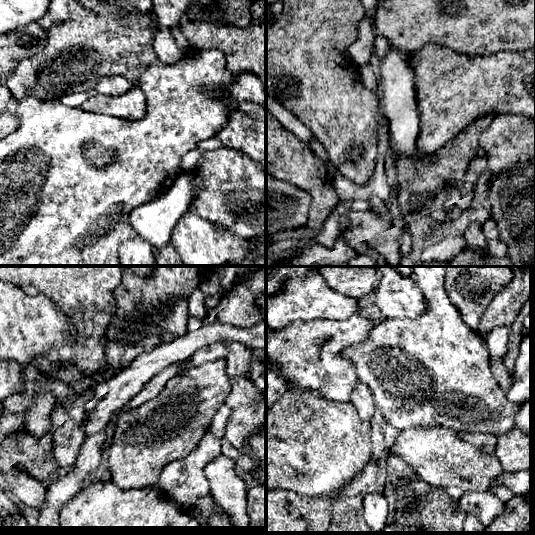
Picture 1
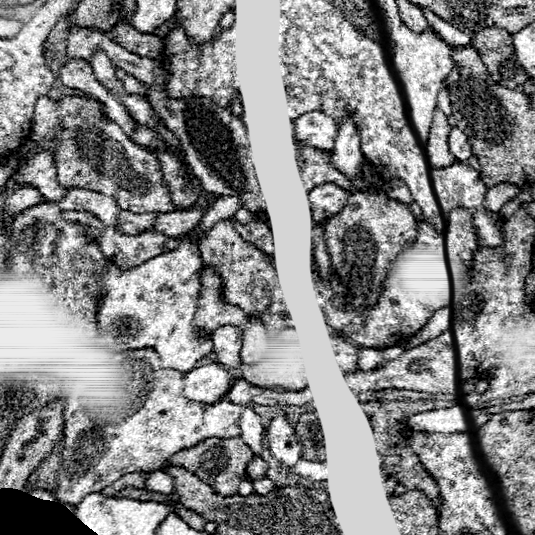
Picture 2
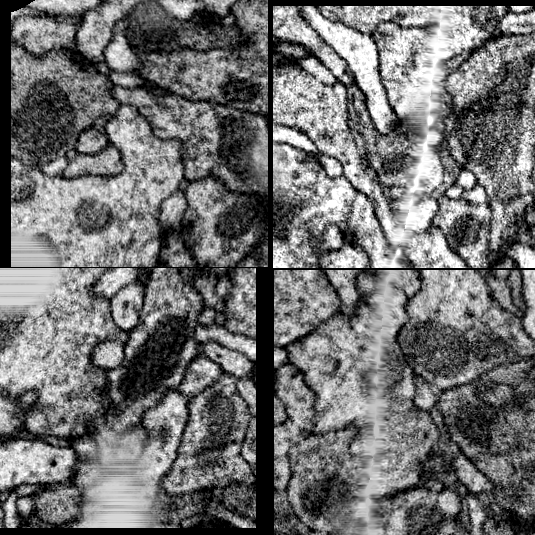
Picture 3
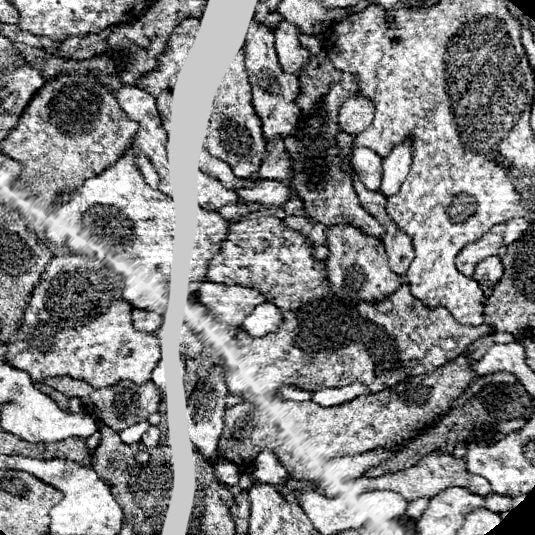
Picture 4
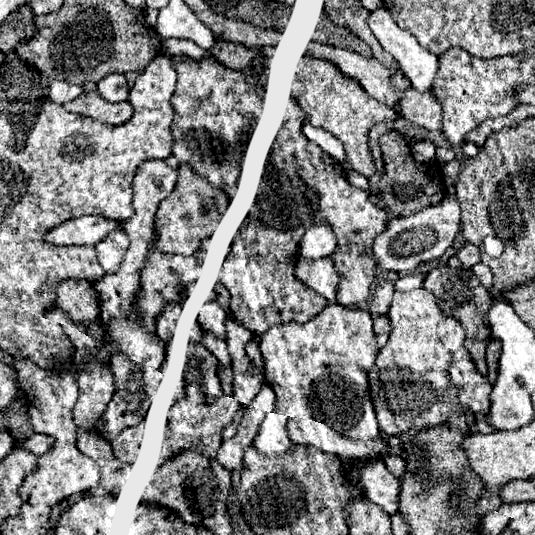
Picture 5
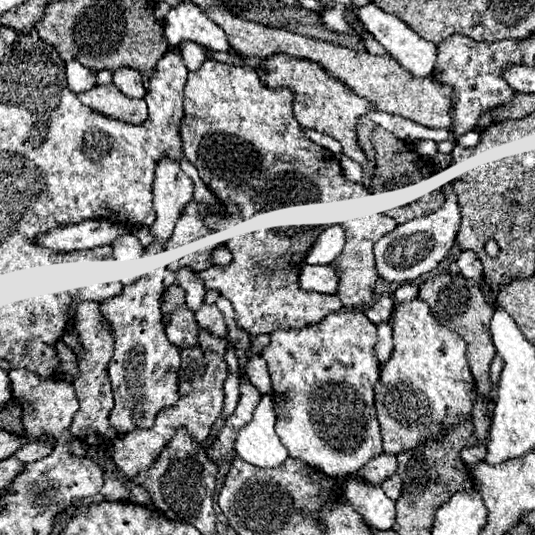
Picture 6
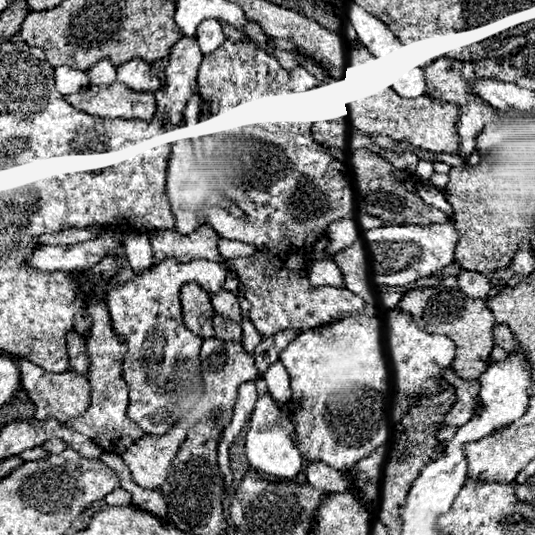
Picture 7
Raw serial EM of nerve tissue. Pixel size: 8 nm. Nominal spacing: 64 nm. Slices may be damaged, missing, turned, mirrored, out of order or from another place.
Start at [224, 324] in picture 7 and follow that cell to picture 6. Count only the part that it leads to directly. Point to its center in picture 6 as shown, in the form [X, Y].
[207, 340]

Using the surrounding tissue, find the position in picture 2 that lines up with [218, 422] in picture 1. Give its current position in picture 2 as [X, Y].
[92, 200]

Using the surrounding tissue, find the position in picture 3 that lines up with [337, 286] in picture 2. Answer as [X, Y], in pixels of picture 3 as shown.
[283, 225]

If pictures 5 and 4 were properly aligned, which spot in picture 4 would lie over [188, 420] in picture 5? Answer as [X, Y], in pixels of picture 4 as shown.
[229, 101]

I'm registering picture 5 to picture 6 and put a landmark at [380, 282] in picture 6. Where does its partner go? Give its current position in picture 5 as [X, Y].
[374, 278]

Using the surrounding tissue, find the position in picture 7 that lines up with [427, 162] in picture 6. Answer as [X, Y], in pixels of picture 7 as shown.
[423, 182]

